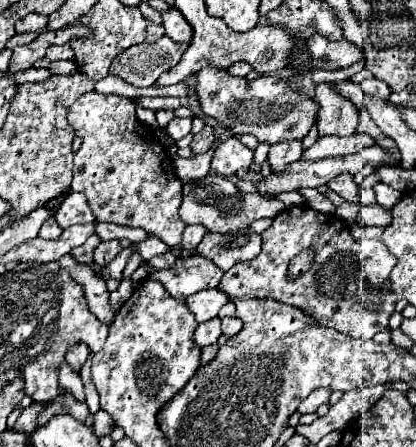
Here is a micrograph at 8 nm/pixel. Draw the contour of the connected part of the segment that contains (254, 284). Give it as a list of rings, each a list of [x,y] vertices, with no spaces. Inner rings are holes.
[[[305,203],[281,211],[273,219],[271,227],[261,233],[261,237],[263,251],[255,259],[237,263],[223,273],[219,283],[221,291],[231,297],[275,299],[295,305],[309,317],[317,319],[319,325],[333,327],[353,339],[371,341],[375,333],[389,327],[389,317],[395,313],[395,303],[399,297],[395,297],[391,291],[389,281],[397,259],[391,251],[387,251],[387,245],[375,243],[375,263],[363,259],[351,227],[343,219],[329,213],[319,213]],[[303,247],[315,247],[315,251],[319,251],[315,257],[315,267],[289,281],[287,265]]]

